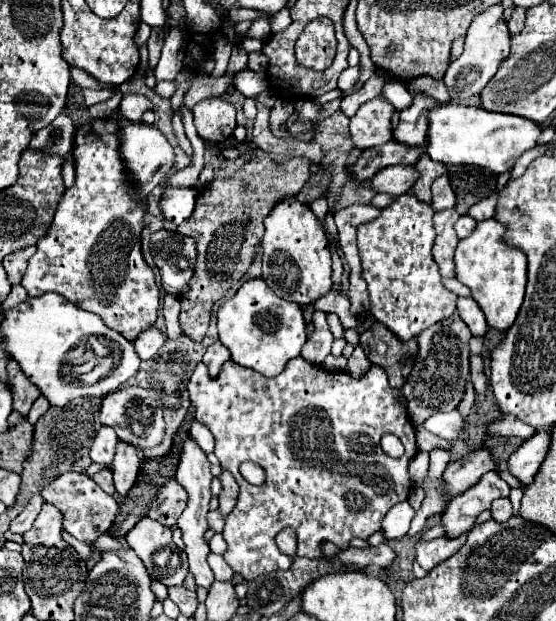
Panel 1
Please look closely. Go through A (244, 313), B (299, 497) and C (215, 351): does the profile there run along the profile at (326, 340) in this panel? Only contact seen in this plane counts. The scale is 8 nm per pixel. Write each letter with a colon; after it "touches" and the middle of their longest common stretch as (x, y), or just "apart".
A: touches (303, 344)
B: touches (309, 362)
C: apart

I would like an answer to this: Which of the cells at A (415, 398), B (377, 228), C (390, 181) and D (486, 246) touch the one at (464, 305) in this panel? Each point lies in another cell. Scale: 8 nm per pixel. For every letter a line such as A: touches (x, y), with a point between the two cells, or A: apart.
A: touches (464, 323)
B: touches (456, 303)
C: apart
D: touches (480, 310)

